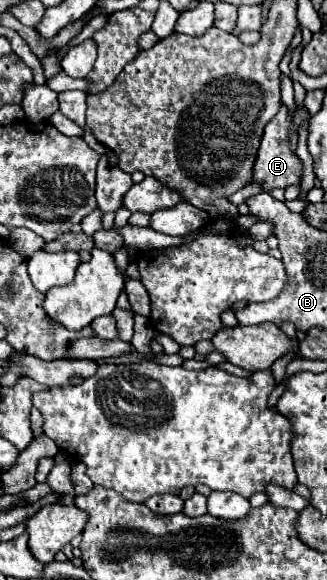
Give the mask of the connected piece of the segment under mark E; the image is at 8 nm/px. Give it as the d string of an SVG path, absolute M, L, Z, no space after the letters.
M284 103L280 105L280 111L276 113L276 117L272 121L268 121L264 127L264 135L262 135L260 149L258 149L254 167L252 167L252 181L250 183L260 183L262 191L274 191L278 187L286 189L290 185L300 185L304 163L296 155L296 151L290 149L290 127L296 125L296 129L300 131L304 127L304 121L308 121L308 119L310 119L310 113L304 105L296 105L294 111L290 111Z

